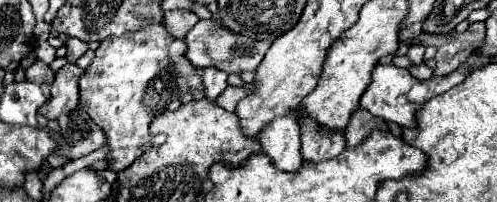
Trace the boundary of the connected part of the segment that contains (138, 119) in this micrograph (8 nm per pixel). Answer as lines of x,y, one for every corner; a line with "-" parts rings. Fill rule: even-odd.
149,25
143,31
135,33
125,33
119,39
107,37
99,49
95,51
93,63
85,69
85,75
79,81
81,87
81,109
89,113
89,117
103,129
107,137
107,163
109,169
121,171
127,169
133,161
137,161
143,153
143,145
147,145
149,139
149,123
167,109
167,105
175,99
179,99
181,93
191,93
195,89
203,91
201,75
197,69
187,61
185,57
185,41
173,39
167,31
165,25

